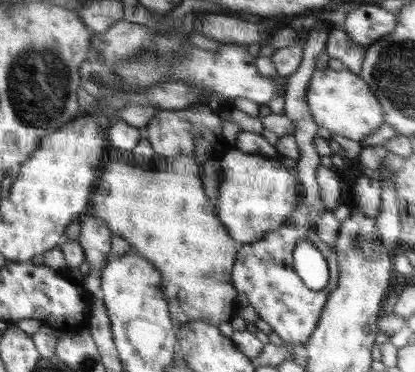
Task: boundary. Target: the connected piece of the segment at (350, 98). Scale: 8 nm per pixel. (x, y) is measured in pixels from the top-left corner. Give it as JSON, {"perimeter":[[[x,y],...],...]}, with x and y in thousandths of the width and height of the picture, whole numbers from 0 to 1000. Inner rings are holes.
{"perimeter":[[[836,183],[824,191],[759,185],[745,215],[740,277],[766,341],[783,341],[846,379],[875,379],[925,331],[923,290],[904,253],[863,199]]]}

